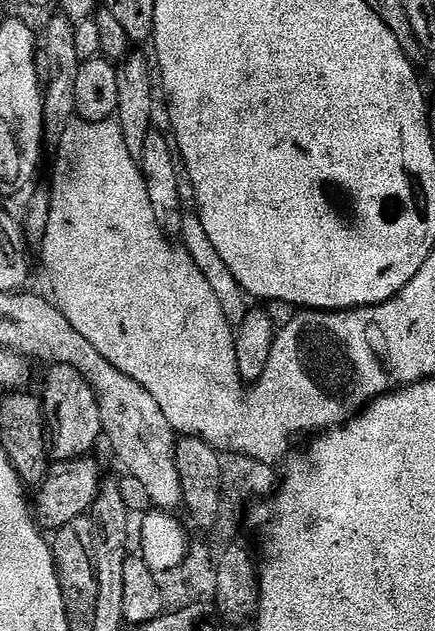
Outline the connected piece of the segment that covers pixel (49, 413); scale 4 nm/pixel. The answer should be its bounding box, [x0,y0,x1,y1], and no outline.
[40,364,103,461]

